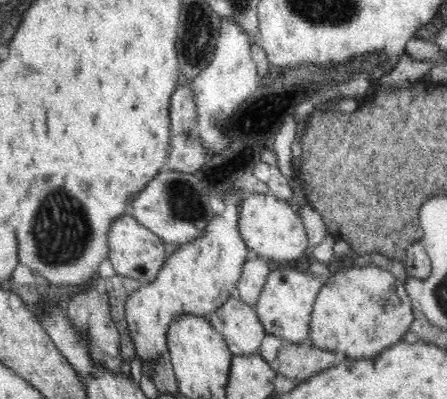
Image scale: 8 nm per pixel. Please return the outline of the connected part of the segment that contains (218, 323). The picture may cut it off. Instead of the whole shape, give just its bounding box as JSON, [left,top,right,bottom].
[206,296,267,355]

